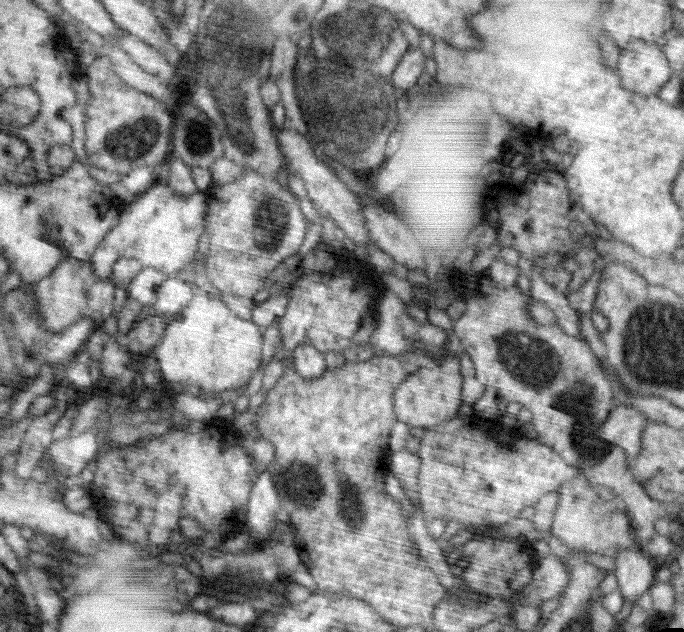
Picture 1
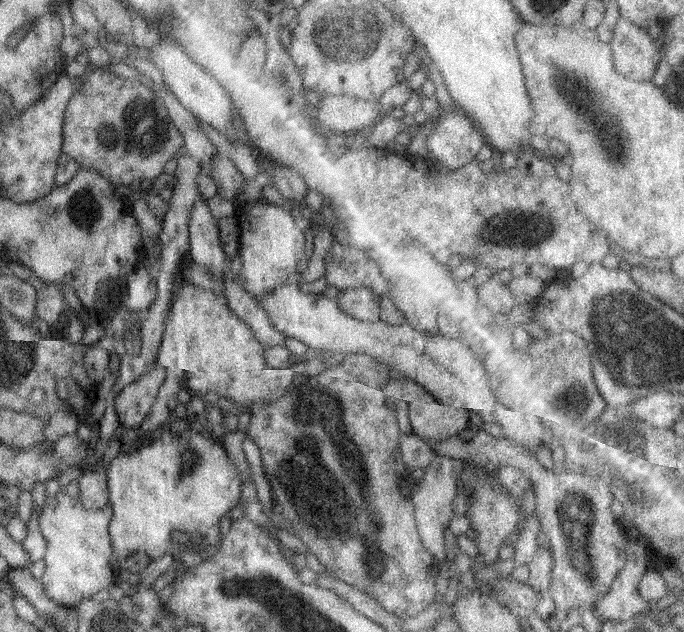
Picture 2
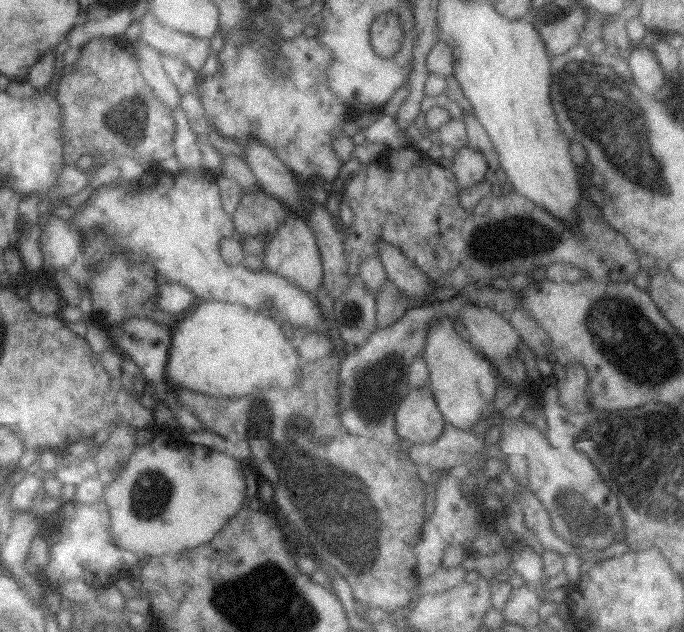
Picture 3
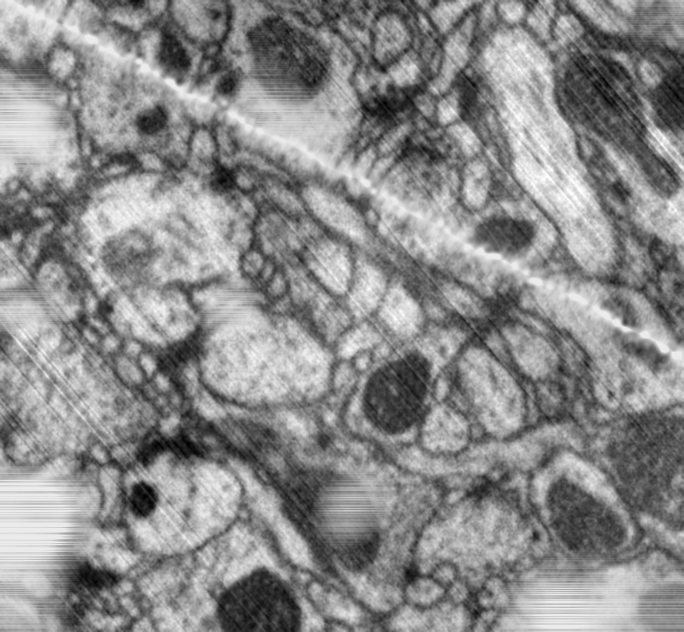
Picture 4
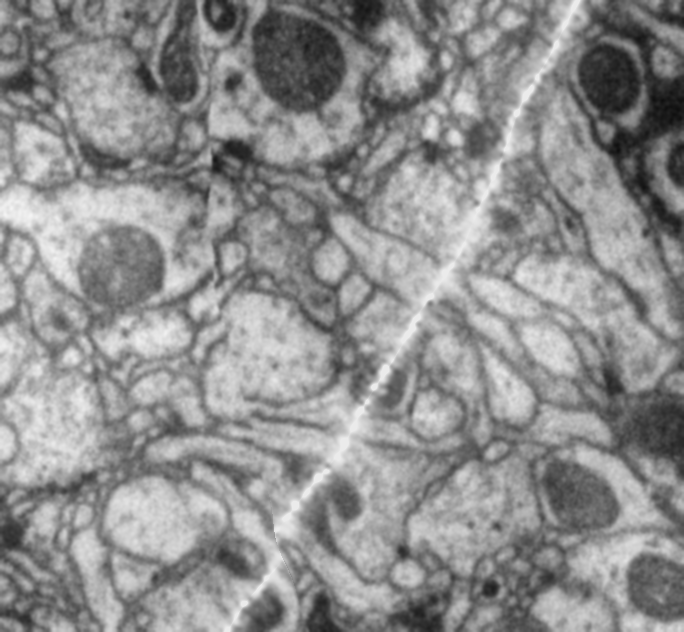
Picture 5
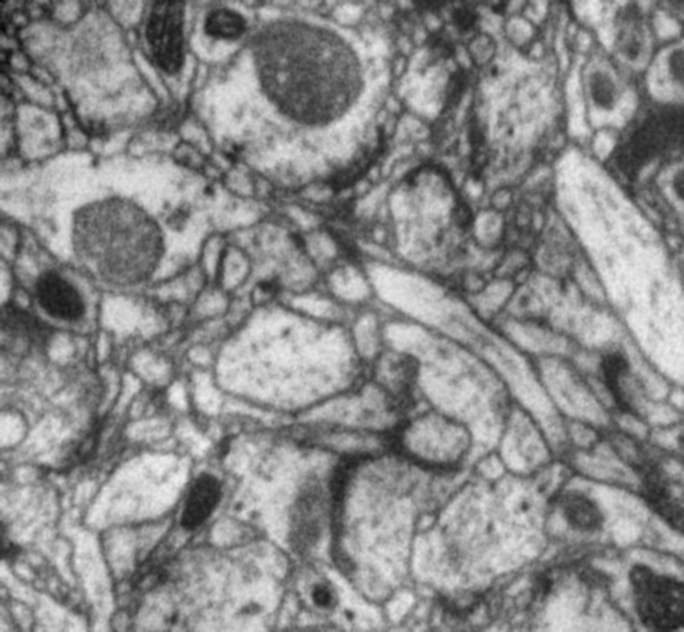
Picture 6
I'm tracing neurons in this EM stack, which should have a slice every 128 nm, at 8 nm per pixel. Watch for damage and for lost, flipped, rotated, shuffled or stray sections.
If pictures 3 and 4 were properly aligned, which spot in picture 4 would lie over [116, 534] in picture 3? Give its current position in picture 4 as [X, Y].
[114, 539]

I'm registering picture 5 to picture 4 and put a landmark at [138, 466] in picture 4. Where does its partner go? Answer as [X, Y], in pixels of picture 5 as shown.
[128, 482]

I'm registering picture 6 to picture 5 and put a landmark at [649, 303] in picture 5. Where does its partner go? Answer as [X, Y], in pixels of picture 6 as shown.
[647, 327]

